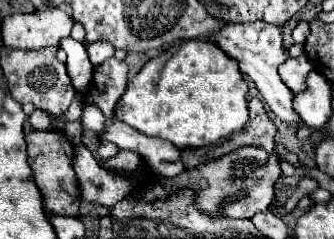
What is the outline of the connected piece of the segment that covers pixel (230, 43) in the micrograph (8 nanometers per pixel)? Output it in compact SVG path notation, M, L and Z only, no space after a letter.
M241 22L241 24L225 24L215 36L209 36L207 40L215 42L227 56L239 62L239 70L243 76L251 78L257 86L257 90L263 94L263 100L269 104L269 108L287 124L301 124L299 116L295 116L295 110L291 108L291 96L293 92L281 82L277 68L281 62L287 58L299 57L304 54L304 46L296 44L289 49L289 54L283 52L283 42L281 42L281 28L273 24L263 24L263 22Z

